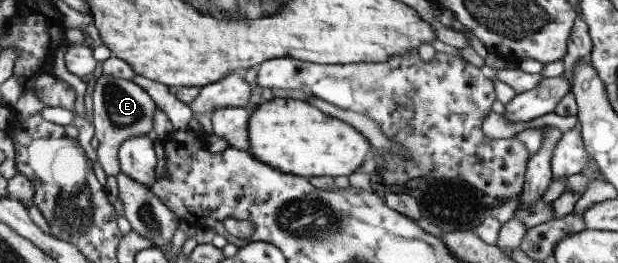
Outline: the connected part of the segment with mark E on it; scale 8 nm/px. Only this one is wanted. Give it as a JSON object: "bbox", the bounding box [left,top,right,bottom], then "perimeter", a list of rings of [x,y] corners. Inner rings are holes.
{"bbox":[92,75,155,177],"perimeter":[[[100,75],[92,84],[92,124],[95,139],[98,139],[98,146],[94,151],[105,176],[115,177],[120,175],[118,147],[134,135],[146,135],[151,131],[155,105],[141,87],[125,79],[115,78],[111,75]]]}

